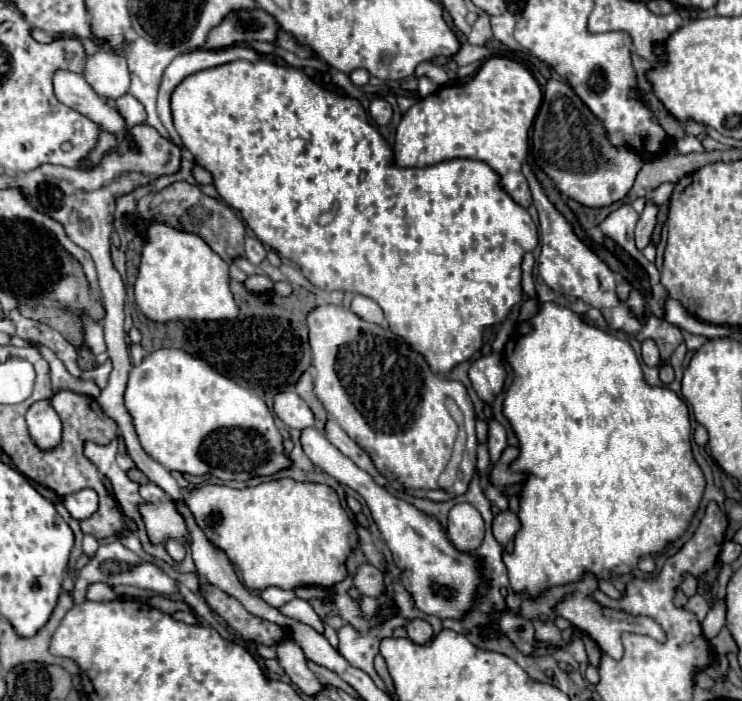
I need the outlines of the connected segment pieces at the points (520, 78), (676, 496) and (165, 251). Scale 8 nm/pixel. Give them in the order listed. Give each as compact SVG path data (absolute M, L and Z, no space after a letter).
M490 57L470 81L462 85L440 87L436 93L420 99L404 113L396 129L394 163L398 167L428 167L428 165L434 165L446 159L458 159L458 157L482 161L492 171L498 173L500 187L518 205L528 207L532 201L528 199L528 183L520 171L520 165L528 153L528 129L534 123L540 101L542 101L542 89L524 65L508 57Z
M542 303L540 311L530 321L520 323L516 331L510 335L504 347L504 357L514 371L512 383L504 399L504 415L520 439L520 457L516 459L516 463L512 463L512 469L528 473L528 481L524 483L524 489L522 489L520 513L518 513L522 529L516 533L514 553L504 555L512 589L520 593L538 595L546 587L578 581L582 577L582 571L592 571L596 577L602 577L602 579L610 579L610 571L630 573L632 569L636 569L638 559L642 555L658 553L666 547L666 543L678 539L686 531L694 511L698 509L698 503L702 499L704 485L706 485L704 473L694 461L692 449L690 449L688 407L668 387L650 387L644 381L641 363L634 349L630 347L630 343L620 341L614 335L584 323L576 313L572 313L566 307L560 307L556 303Z
M148 223L148 239L144 243L134 295L138 309L150 321L234 321L238 317L238 305L230 291L230 265L218 257L198 235L164 227L164 223Z

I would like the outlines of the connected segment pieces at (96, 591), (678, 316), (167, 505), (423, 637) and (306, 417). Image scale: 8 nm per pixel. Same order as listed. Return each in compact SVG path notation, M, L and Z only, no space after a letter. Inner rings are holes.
M94 583L89 586L86 594L86 599L91 601L111 601L118 599L114 590L104 583Z
M666 299L664 301L664 321L688 331L688 333L696 333L696 335L704 335L704 337L720 337L726 335L724 327L716 327L716 325L708 325L702 323L698 319L694 319L676 299Z
M164 501L160 505L144 503L140 507L140 513L144 515L146 531L152 543L162 543L166 539L188 539L184 519L180 519L180 513L176 511L176 507L172 507L172 501Z
M412 619L406 629L408 629L408 637L414 643L428 643L434 637L432 635L432 625L426 623L424 619Z
M284 391L274 397L274 411L276 415L292 429L306 429L314 425L314 413L312 409L290 391Z

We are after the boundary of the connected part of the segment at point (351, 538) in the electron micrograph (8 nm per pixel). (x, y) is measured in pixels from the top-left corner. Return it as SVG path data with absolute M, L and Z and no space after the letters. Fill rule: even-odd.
M280 479L262 483L248 489L232 489L226 485L202 485L188 493L184 499L190 511L196 515L196 521L212 543L216 543L232 563L238 563L244 583L250 591L260 593L268 587L296 589L304 585L332 587L334 583L346 577L346 555L358 547L354 523L348 519L344 507L334 489L328 485L316 483L298 483L294 479ZM210 517L216 517L216 523L210 525Z

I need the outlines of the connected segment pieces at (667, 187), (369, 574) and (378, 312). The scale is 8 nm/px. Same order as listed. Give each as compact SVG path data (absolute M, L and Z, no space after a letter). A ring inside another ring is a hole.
M664 183L651 193L651 200L658 206L669 201L674 189L673 183Z
M364 563L356 569L354 575L354 587L362 593L362 595L370 595L370 597L378 597L384 591L384 573L380 569L376 569L370 563Z
M356 295L352 299L352 307L350 307L360 319L368 321L368 323L382 323L384 321L384 313L382 309L378 307L376 301L372 301L370 297L364 297L364 295Z

